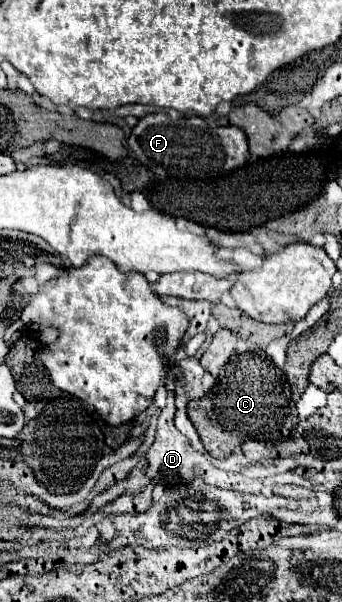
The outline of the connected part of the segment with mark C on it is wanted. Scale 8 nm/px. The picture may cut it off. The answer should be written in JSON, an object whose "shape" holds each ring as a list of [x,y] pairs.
{"shape":[[[258,349],[234,353],[226,367],[222,367],[216,385],[208,391],[208,395],[188,403],[188,417],[198,429],[206,451],[216,459],[226,459],[236,445],[242,445],[250,439],[278,443],[286,439],[298,421],[286,373],[282,373],[282,369],[276,367],[262,349],[260,355]]]}

